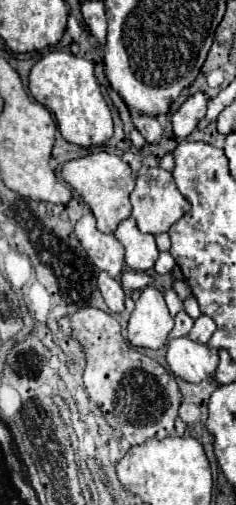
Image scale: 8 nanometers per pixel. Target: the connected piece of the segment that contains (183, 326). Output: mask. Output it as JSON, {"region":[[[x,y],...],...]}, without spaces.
{"region":[[[181,310],[181,312],[175,316],[175,326],[173,326],[173,330],[169,332],[169,340],[179,338],[179,336],[187,336],[191,328],[193,328],[193,318],[189,318],[189,314],[187,314],[185,310]]]}

